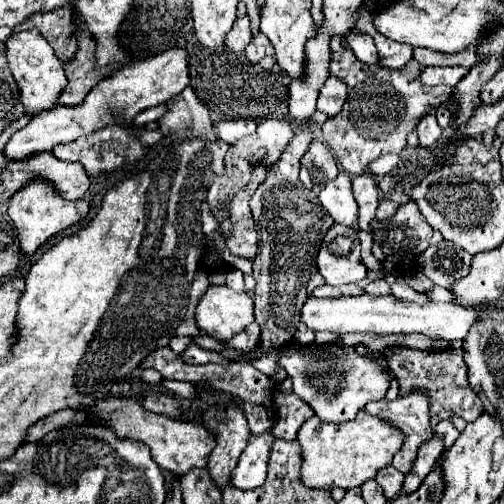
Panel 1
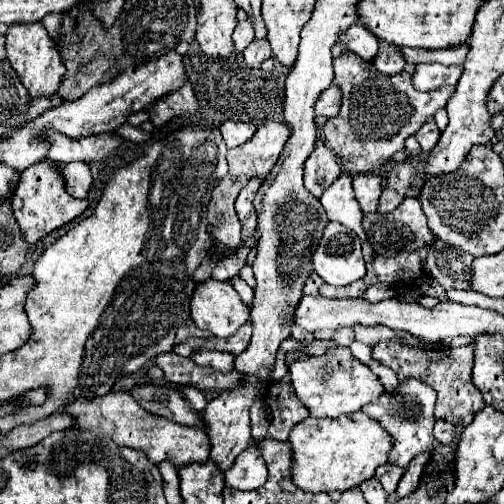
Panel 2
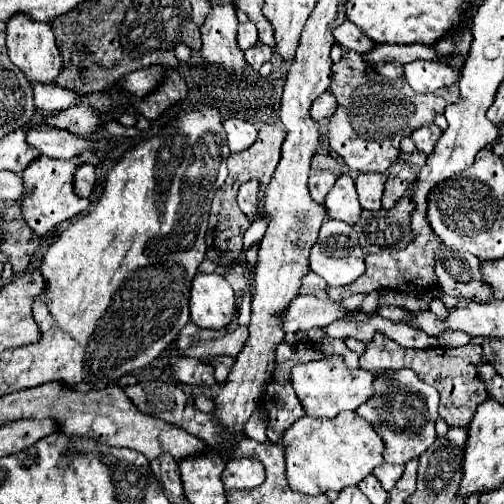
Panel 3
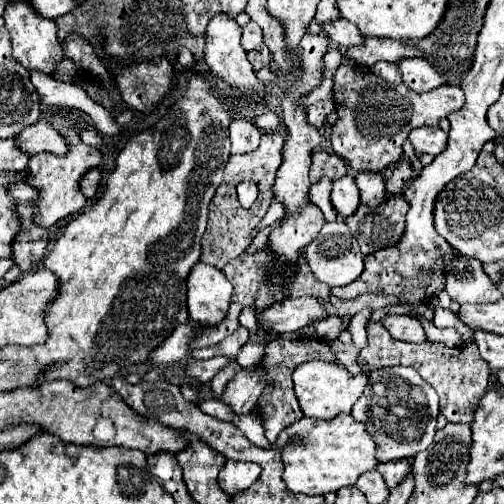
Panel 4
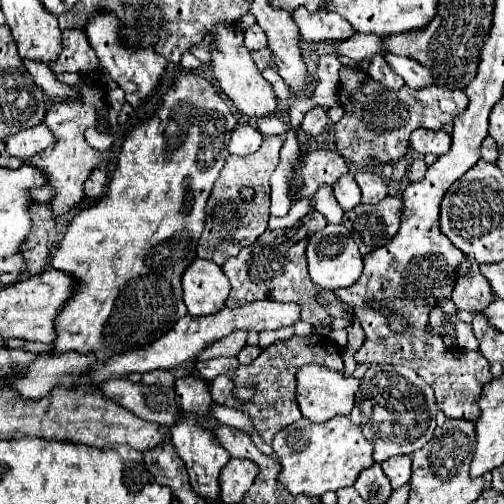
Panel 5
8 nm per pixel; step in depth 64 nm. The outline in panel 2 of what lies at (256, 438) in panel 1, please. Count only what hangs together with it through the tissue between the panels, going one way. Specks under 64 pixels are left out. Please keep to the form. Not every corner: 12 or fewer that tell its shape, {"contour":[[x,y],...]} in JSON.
{"contour":[[246,448],[228,472],[226,488],[256,490],[266,482],[266,464]]}

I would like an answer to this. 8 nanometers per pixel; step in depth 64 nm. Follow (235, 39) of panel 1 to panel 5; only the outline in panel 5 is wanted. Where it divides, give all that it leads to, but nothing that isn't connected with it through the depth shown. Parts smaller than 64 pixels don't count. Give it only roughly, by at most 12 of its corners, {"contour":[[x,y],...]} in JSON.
{"contour":[[254,24],[244,30],[248,50],[268,48],[264,30]]}

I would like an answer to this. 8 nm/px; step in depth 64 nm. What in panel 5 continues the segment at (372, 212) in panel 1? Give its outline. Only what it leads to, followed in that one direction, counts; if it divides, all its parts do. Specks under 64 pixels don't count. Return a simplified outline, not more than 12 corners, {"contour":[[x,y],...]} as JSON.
{"contour":[[356,172],[364,204],[378,204],[388,186],[374,172]]}

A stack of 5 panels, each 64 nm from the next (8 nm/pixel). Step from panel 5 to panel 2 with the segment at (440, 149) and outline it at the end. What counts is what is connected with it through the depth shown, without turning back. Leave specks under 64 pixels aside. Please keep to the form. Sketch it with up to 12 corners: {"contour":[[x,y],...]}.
{"contour":[[428,118],[414,136],[424,152],[440,138],[434,118]]}

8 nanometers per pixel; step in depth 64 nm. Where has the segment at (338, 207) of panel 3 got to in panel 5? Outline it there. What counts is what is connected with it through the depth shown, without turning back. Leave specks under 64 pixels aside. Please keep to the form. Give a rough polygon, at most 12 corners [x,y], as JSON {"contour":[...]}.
{"contour":[[352,174],[340,176],[334,196],[344,210],[360,204],[360,188]]}

